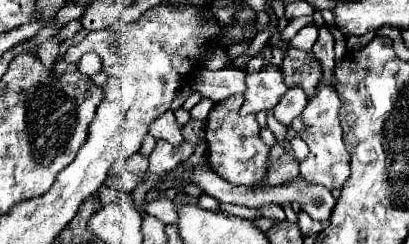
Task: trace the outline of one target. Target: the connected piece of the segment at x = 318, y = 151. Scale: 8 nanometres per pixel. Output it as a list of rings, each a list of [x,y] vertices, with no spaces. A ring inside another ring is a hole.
[[[321,82],[317,96],[311,98],[309,104],[305,106],[305,110],[301,112],[301,120],[305,122],[305,128],[297,134],[299,138],[303,138],[303,142],[309,148],[309,156],[299,164],[301,176],[307,182],[321,184],[325,188],[341,188],[351,174],[349,172],[349,154],[341,140],[339,106],[341,106],[341,100],[335,94],[335,90],[331,90],[331,86],[323,86],[323,82]]]

